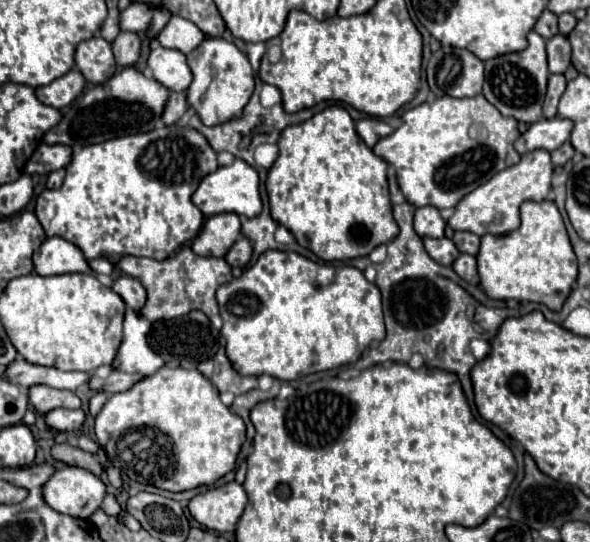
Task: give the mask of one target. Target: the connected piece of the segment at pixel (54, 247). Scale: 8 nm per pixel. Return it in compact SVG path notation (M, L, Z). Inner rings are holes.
M49 237L33 255L35 271L39 275L63 275L63 273L91 273L91 267L73 243L59 237Z

